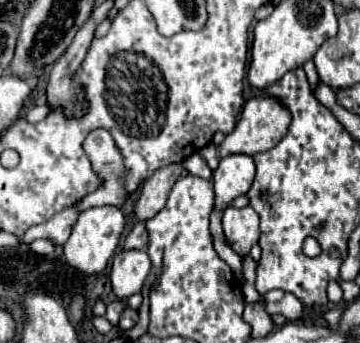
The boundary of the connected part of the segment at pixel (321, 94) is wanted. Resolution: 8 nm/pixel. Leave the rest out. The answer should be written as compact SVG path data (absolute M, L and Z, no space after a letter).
M318 84L314 96L318 98L320 104L324 104L324 106L328 106L328 108L332 108L332 106L336 104L336 100L334 100L334 90L332 90L330 86L326 86L326 84Z

